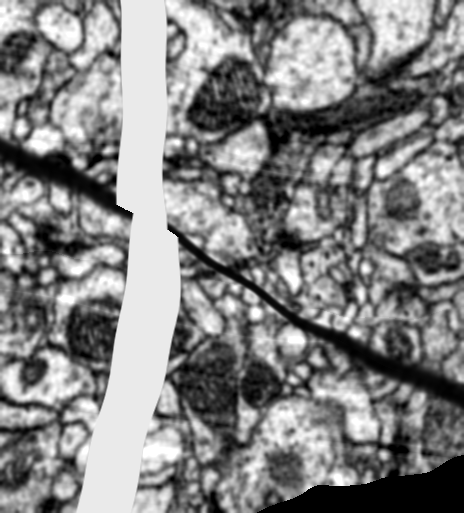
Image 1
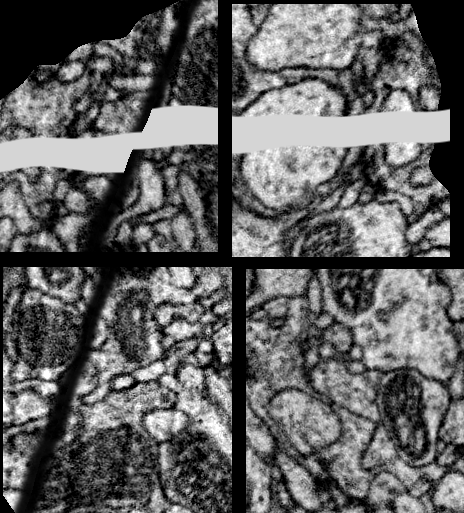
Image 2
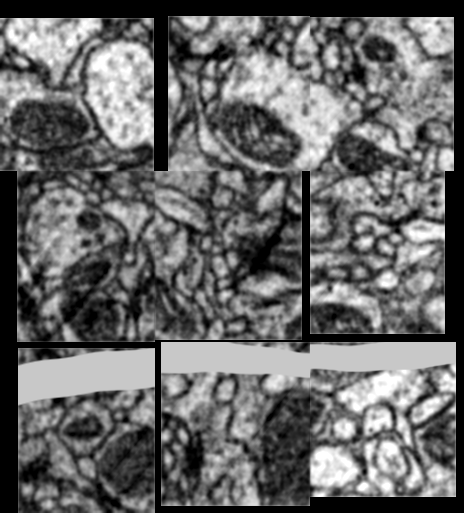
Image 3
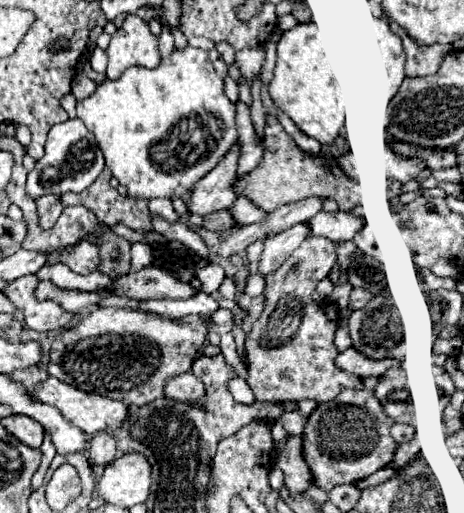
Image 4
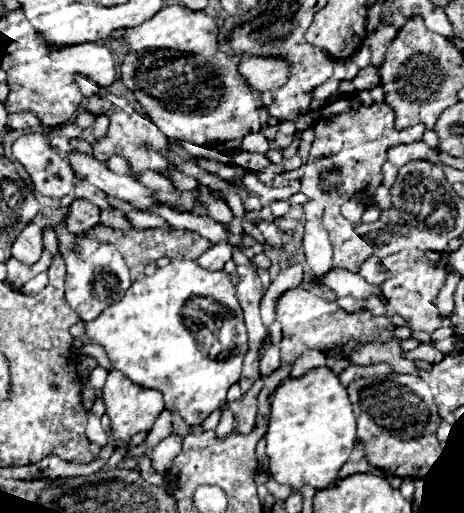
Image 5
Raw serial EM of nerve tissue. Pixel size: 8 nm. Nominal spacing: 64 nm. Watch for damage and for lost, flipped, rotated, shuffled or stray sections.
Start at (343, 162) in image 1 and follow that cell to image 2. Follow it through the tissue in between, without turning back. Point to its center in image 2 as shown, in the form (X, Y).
(182, 227)

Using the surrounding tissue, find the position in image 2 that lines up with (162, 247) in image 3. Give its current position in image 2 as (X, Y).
(183, 281)

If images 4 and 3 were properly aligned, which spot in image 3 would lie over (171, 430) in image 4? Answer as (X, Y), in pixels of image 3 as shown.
(288, 430)

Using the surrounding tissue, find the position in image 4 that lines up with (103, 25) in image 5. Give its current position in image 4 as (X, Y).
(23, 393)

